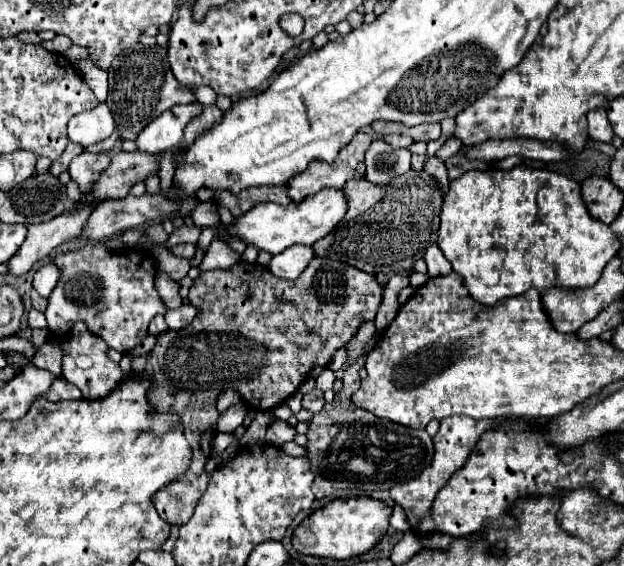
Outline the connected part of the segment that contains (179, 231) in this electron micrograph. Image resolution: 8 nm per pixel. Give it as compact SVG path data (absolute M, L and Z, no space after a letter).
M180 226L176 228L170 236L168 236L168 244L170 246L176 246L176 244L182 244L182 242L192 242L196 244L200 238L200 228L198 226Z

